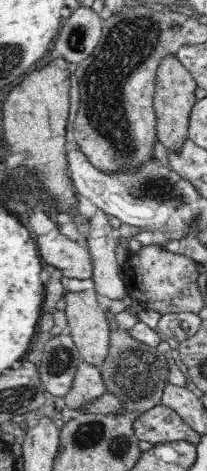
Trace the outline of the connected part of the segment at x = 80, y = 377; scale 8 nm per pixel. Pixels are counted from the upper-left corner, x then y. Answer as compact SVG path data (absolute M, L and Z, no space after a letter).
M82 361L82 363L78 363L72 387L63 397L63 401L69 409L77 413L77 410L84 403L88 403L88 401L92 401L106 392L99 368L92 363Z

